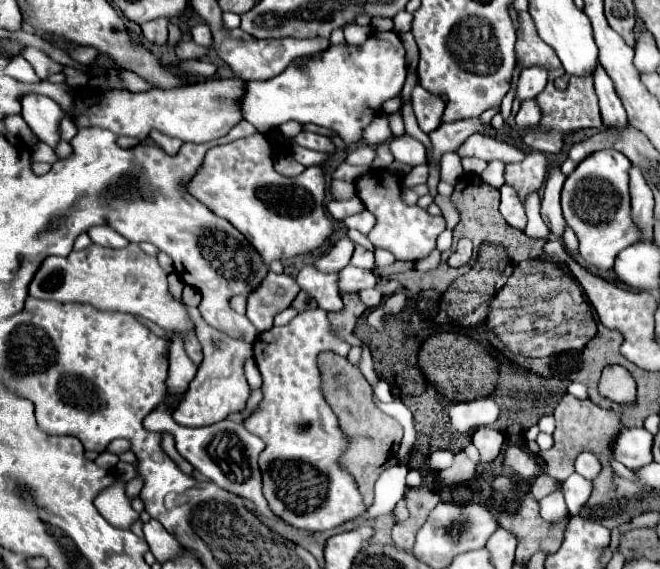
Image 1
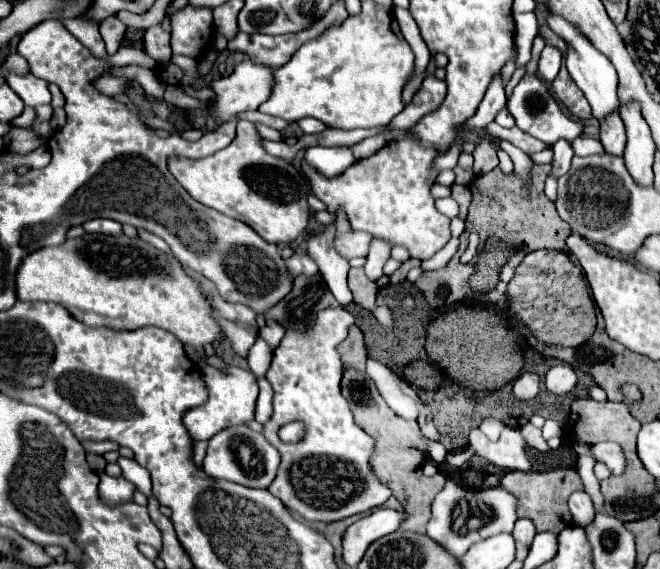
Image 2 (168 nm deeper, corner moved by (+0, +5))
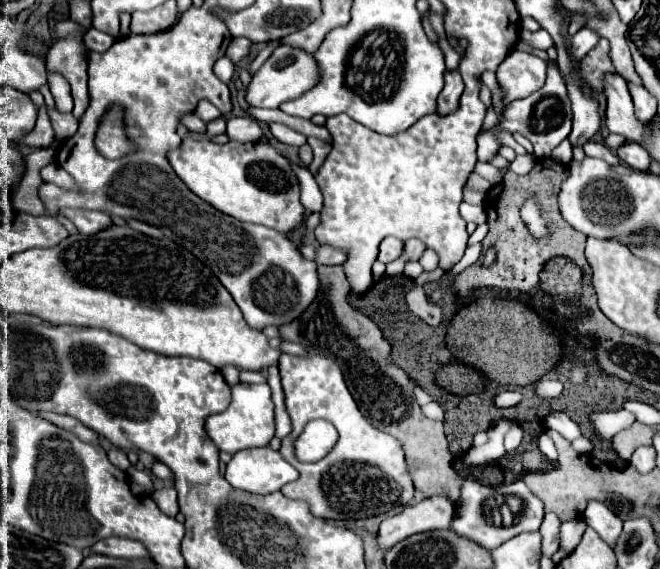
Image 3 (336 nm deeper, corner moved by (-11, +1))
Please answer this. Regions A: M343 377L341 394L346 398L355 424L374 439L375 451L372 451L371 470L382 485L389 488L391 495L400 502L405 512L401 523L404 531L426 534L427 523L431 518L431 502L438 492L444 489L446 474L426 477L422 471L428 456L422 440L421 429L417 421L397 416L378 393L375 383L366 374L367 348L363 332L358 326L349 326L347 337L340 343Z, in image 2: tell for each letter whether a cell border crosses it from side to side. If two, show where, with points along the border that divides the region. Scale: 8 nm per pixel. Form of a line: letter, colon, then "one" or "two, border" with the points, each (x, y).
A: one

